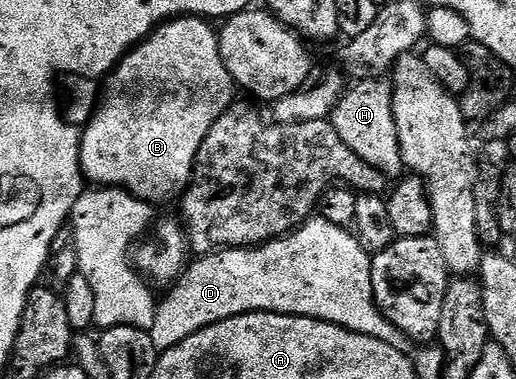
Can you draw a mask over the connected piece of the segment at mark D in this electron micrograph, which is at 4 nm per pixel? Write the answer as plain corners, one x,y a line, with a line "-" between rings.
313,218
306,223
300,225
294,232
288,233
286,236
281,236
278,240
270,240
266,244
261,244
255,248
225,248
218,252
201,255
199,258
193,259
185,268
180,276
180,279
175,284
167,289
168,297
159,301
156,309
156,317
154,318
154,326
151,328
151,334
154,338
154,346
157,353
165,352
168,348
178,346
186,338
190,338
198,330
202,330
211,324
222,322
226,318
234,318
241,316
247,312
277,312
283,316
309,316
315,320
325,320
331,324
337,324
343,328
348,328
352,332
357,332
363,336
373,336
382,342
386,342
390,346
394,346
400,352
408,352
410,348
410,341
408,336
402,330
395,328
385,316
380,312
380,307
376,304
376,299
372,293
372,256
369,249
365,248
360,243
359,239
349,229
339,228
334,226
330,221
323,218

